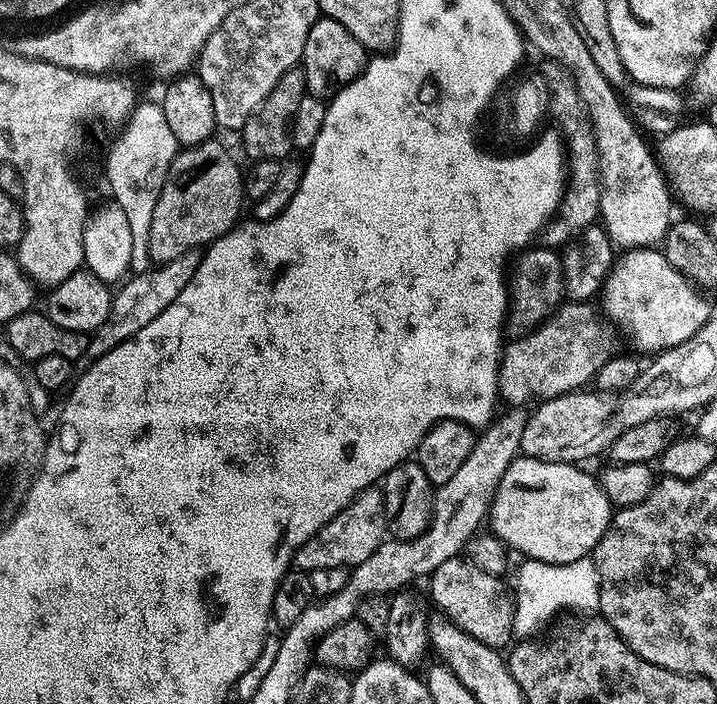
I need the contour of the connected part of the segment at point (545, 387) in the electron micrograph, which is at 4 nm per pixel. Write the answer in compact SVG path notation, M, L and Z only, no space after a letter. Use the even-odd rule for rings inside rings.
M592 302L565 303L541 328L529 336L513 339L512 345L509 343L503 349L499 399L505 405L528 406L533 401L553 400L555 396L575 392L595 381L598 370L617 355L618 328L594 305Z

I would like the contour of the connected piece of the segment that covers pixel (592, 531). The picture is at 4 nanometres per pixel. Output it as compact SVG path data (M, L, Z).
M523 454L513 460L490 503L490 524L494 535L513 552L521 552L521 557L541 560L547 564L565 564L585 559L596 548L596 543L606 534L614 515L614 505L610 503L600 481L595 475L583 472L576 464L542 462Z

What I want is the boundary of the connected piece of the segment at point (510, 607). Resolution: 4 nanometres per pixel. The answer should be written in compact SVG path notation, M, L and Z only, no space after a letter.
M463 557L447 559L429 577L428 596L433 607L456 628L470 634L484 645L499 649L513 637L512 622L515 608L511 595L504 590L503 581L476 568Z

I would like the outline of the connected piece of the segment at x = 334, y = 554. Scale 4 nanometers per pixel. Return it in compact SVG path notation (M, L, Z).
M373 486L365 492L359 492L322 531L315 532L296 551L294 564L299 571L306 573L326 570L330 566L342 566L351 570L366 562L366 558L370 558L370 554L374 554L374 550L378 550L385 539L384 494L379 487Z

